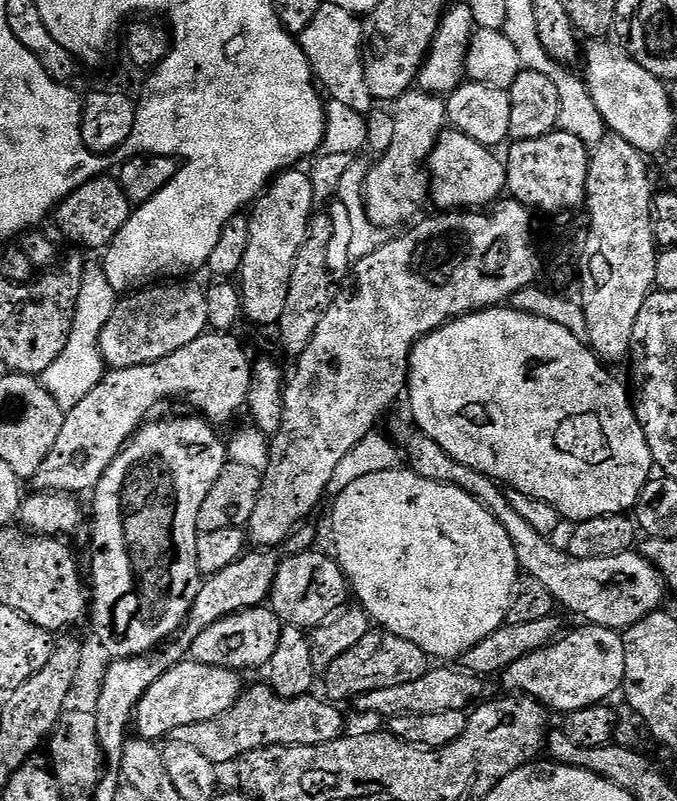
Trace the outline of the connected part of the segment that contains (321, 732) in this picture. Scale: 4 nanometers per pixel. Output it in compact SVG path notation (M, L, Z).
M261 682L253 688L245 687L240 697L228 710L204 722L190 726L178 726L170 733L172 740L194 746L205 758L217 766L239 761L250 750L270 746L322 746L345 735L344 716L335 703L307 694L298 697L279 696L267 683Z

